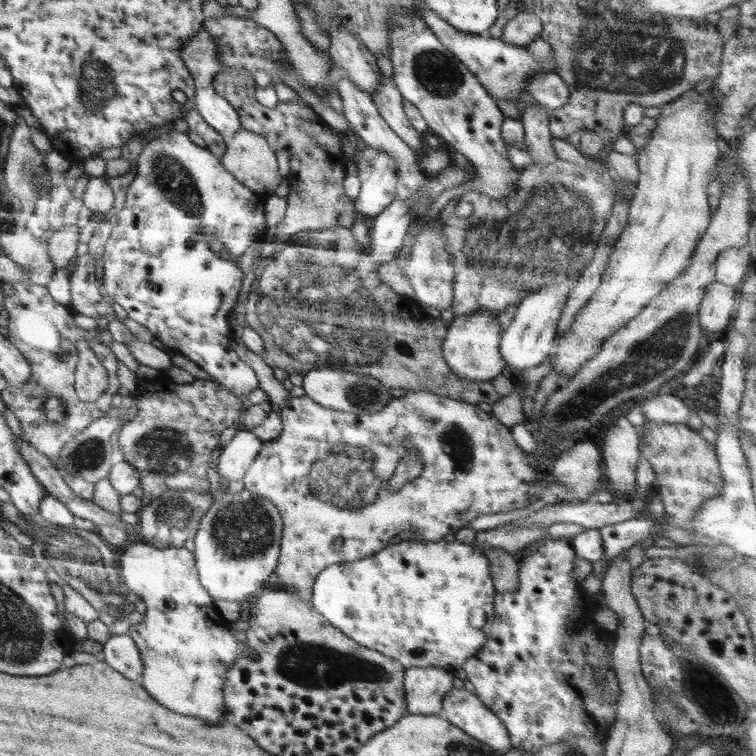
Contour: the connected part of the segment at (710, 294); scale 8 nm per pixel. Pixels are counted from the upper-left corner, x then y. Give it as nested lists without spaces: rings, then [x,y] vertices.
[[[714,281],[706,287],[699,306],[699,323],[710,335],[732,324],[738,302],[736,288]]]

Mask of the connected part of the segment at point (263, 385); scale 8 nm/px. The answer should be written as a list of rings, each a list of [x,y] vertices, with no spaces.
[[[233,337],[232,348],[239,359],[257,374],[258,386],[267,394],[271,404],[283,404],[283,402],[291,399],[290,392],[284,387],[283,382],[274,377],[272,365],[268,361],[259,354],[252,352],[242,342],[241,338]]]

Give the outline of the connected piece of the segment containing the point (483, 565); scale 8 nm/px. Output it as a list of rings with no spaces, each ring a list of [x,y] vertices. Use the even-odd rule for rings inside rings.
[[[418,537],[414,540],[400,541],[398,544],[389,544],[380,552],[375,552],[372,556],[362,557],[360,560],[354,560],[347,563],[333,564],[322,570],[313,585],[312,598],[308,600],[316,612],[319,612],[324,618],[341,630],[352,640],[359,642],[366,648],[373,648],[398,662],[401,662],[405,668],[408,667],[443,667],[450,669],[452,667],[462,667],[463,664],[478,652],[481,646],[489,639],[495,619],[493,598],[496,591],[490,577],[489,560],[480,547],[475,544],[466,544],[460,541],[446,542],[444,539],[439,541],[424,541]],[[472,608],[482,608],[486,610],[486,624],[482,628],[472,628],[470,626],[470,610]]]

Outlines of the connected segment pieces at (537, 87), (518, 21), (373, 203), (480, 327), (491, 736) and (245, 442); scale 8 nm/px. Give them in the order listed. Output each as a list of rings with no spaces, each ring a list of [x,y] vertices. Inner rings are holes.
[[[538,73],[532,75],[526,82],[526,93],[540,105],[549,109],[558,109],[566,106],[570,100],[570,92],[558,73]]]
[[[520,12],[506,24],[502,32],[502,41],[517,46],[527,46],[532,41],[540,39],[542,21],[528,12]]]
[[[366,144],[361,145],[357,156],[361,189],[353,199],[355,212],[362,220],[370,222],[395,199],[397,164],[388,153]]]
[[[477,310],[470,315],[456,316],[449,324],[441,346],[442,356],[450,370],[468,382],[491,381],[498,374],[507,372],[507,364],[499,349],[500,322],[498,314]]]
[[[452,687],[445,692],[437,716],[496,751],[506,752],[512,748],[508,730],[498,716],[464,687]]]
[[[240,428],[220,452],[217,462],[219,477],[230,482],[242,480],[260,453],[263,444],[264,442],[260,441],[256,434]]]

